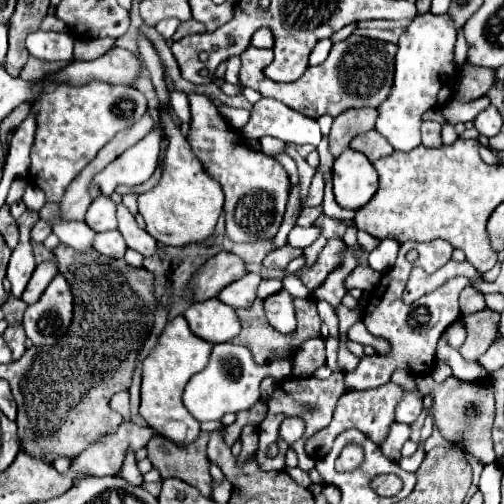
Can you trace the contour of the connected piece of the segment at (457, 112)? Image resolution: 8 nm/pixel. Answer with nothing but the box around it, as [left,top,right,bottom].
[443,95,489,123]

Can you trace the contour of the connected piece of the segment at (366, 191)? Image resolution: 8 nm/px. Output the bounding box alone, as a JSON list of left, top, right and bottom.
[333,149,377,209]

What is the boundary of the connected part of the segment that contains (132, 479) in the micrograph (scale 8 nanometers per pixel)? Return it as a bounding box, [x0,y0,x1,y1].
[123,451,143,485]

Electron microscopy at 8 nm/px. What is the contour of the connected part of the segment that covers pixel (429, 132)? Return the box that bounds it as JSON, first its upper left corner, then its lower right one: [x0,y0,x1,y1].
[421,121,443,147]

